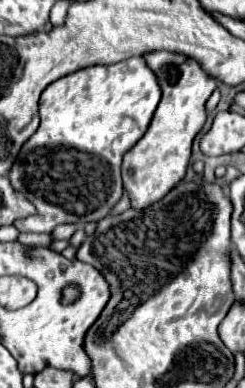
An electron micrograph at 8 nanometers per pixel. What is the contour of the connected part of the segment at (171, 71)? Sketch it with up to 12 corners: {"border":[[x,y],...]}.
{"border":[[144,56],[162,86],[122,160],[130,208],[162,200],[190,166],[216,88],[198,62]]}

